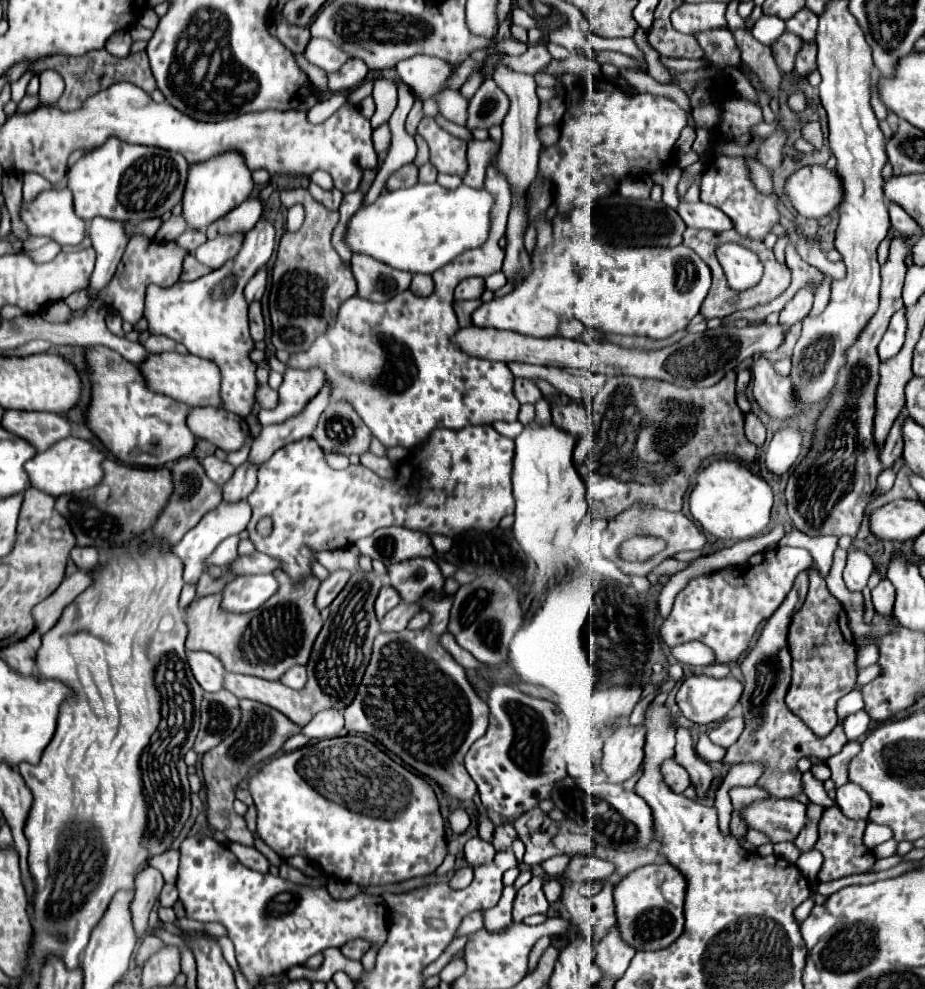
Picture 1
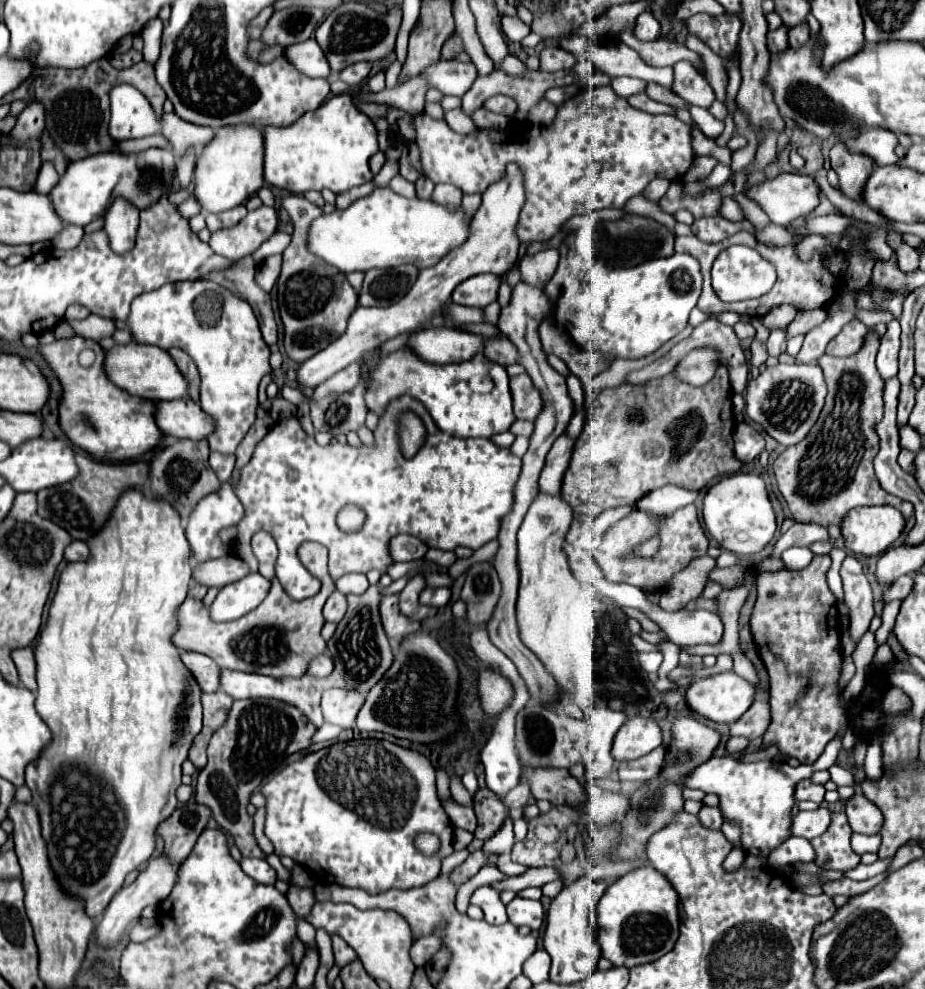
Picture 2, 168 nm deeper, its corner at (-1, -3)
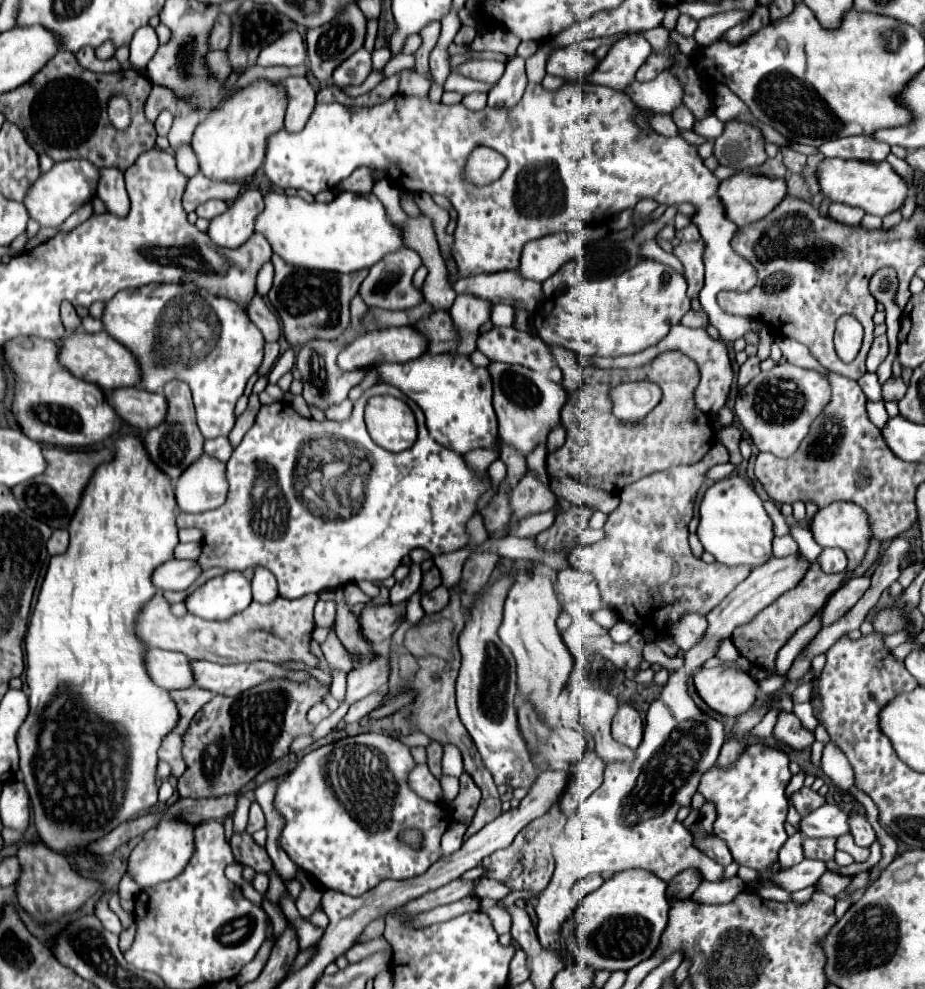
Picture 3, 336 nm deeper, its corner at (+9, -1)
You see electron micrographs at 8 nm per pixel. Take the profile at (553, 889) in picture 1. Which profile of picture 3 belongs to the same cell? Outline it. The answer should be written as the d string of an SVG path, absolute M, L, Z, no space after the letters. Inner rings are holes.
M485 877L485 881L479 881L479 885L477 885L477 889L475 889L475 897L491 897L491 899L505 899L507 895L511 893L511 889L507 887L507 885L503 885L503 883L499 883L499 881L493 881L493 879L487 879Z

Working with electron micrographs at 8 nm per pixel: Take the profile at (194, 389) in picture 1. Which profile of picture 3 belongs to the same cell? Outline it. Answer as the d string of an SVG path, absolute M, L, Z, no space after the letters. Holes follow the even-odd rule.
M75 331L67 339L63 339L59 361L75 377L79 377L83 381L89 381L89 383L95 383L107 393L115 391L115 389L121 389L121 387L135 387L135 385L141 383L141 371L139 371L139 365L137 365L137 357L133 357L133 353L129 353L129 349L125 349L125 345L117 343L105 331L95 333L95 335L85 333L85 331L81 331L81 333Z

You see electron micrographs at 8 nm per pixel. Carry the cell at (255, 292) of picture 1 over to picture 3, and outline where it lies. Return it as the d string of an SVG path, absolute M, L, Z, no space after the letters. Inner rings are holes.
M267 261L257 273L257 293L267 295L267 291L271 289L271 283L273 283L273 263Z

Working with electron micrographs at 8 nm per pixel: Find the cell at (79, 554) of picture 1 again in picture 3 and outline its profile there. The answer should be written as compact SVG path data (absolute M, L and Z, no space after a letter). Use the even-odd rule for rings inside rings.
M55 529L47 543L47 551L49 555L59 555L59 553L65 553L67 545L69 545L69 533L65 529Z

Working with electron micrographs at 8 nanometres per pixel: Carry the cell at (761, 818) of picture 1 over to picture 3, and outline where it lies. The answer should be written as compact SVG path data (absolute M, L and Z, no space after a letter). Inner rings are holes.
M825 803L799 821L799 831L805 837L841 837L849 831L847 819L849 815L837 805Z

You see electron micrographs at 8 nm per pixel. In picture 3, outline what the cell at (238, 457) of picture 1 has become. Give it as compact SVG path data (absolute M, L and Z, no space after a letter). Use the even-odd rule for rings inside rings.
M153 283L137 289L123 289L107 305L103 313L105 331L125 345L139 361L141 387L147 391L161 391L167 381L181 379L189 383L197 413L197 425L205 439L227 437L235 425L235 405L245 391L245 385L263 361L261 331L249 321L243 307L227 297L217 297L193 283ZM159 345L179 351L181 355L161 355Z

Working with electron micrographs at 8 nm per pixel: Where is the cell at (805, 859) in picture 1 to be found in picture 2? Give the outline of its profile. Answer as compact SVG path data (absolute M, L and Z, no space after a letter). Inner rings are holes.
M793 837L793 839L787 839L787 843L783 843L781 847L777 847L769 855L769 865L781 867L781 865L793 865L797 861L809 863L813 859L815 859L815 851L813 851L811 843L807 839Z

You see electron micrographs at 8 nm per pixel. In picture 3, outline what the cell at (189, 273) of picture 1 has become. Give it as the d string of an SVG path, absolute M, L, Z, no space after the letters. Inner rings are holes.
M253 295L253 299L249 301L247 305L247 315L249 319L259 327L259 331L263 333L265 341L277 341L279 335L281 335L281 329L279 329L279 321L277 317L269 311L269 307L263 303L261 295Z

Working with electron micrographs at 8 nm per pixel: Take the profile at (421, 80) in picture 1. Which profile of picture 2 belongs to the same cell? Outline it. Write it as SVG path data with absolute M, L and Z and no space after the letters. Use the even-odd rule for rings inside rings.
M437 61L423 71L427 75L431 87L443 91L445 95L461 97L477 79L473 63L459 61Z

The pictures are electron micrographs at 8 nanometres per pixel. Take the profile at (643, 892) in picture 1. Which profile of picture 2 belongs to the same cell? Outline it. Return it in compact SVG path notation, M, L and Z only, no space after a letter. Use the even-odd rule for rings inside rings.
M651 865L637 867L607 887L597 905L595 941L615 967L637 967L667 955L679 935L677 891Z

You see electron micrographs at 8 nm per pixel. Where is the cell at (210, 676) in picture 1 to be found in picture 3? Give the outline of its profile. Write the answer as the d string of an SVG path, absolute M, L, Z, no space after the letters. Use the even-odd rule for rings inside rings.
M147 649L145 653L147 671L151 679L163 689L189 689L195 685L191 659L183 653L163 651L163 649Z

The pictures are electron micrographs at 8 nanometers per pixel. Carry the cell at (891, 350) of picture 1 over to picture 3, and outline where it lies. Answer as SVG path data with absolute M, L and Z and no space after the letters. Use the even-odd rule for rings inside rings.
M881 335L881 337L875 337L873 345L871 345L871 351L867 355L867 371L877 371L877 367L883 363L883 359L887 357L887 335Z

